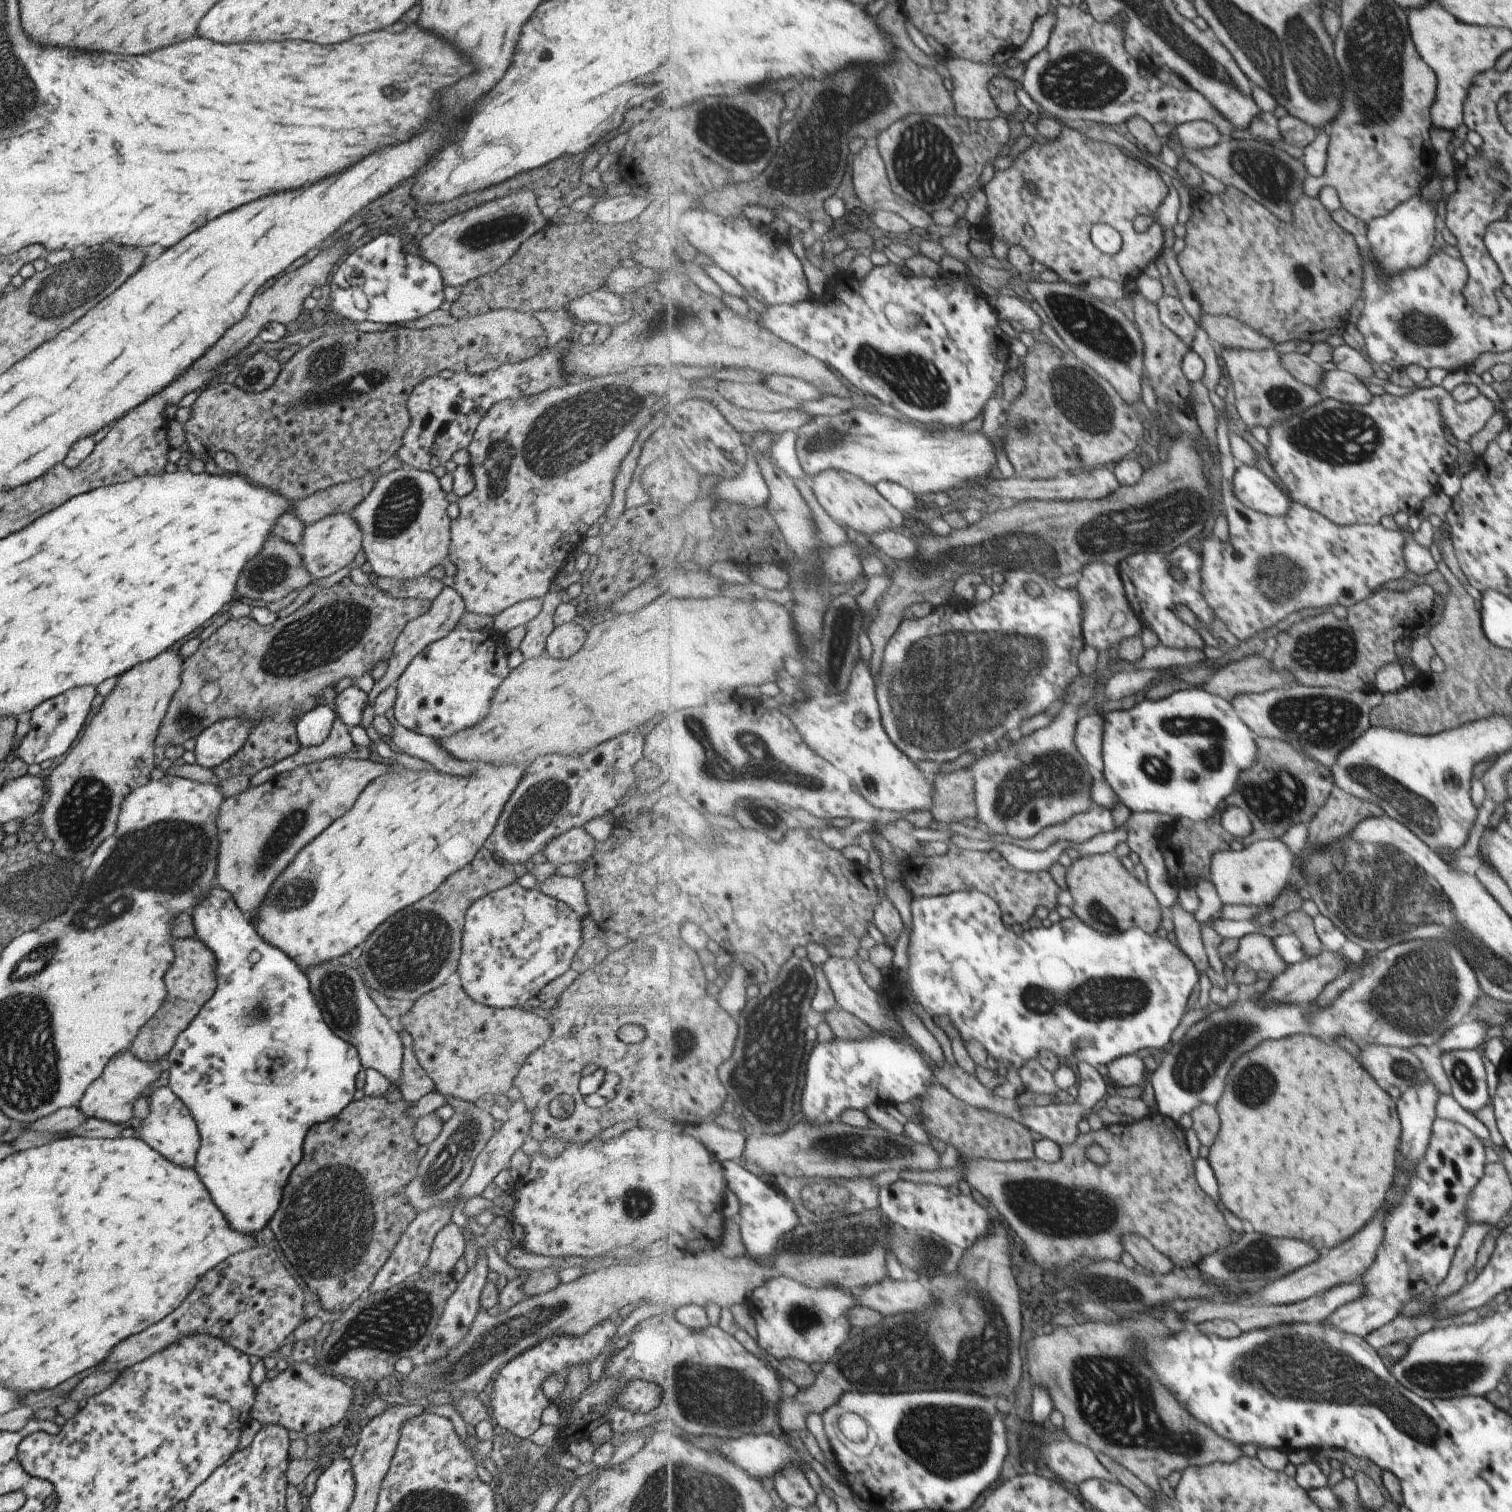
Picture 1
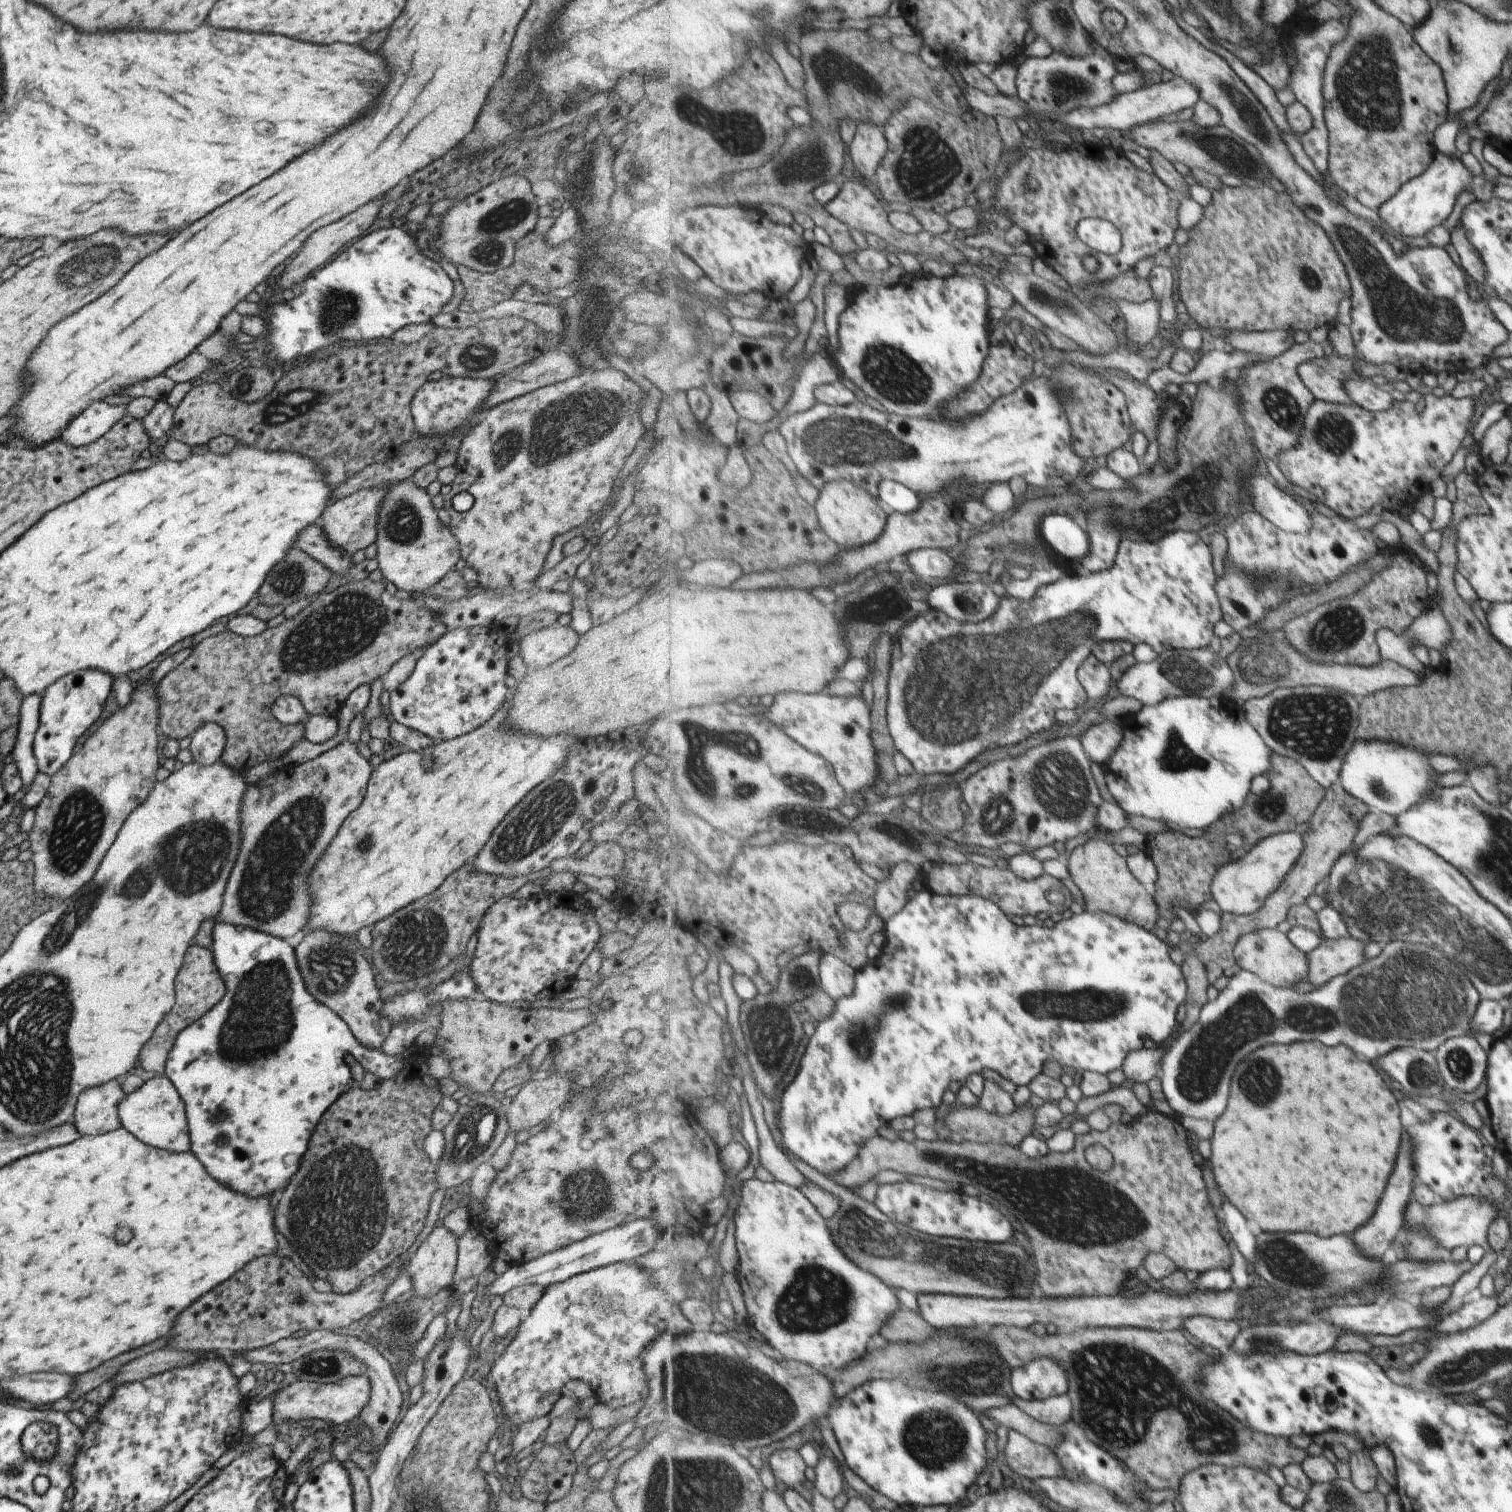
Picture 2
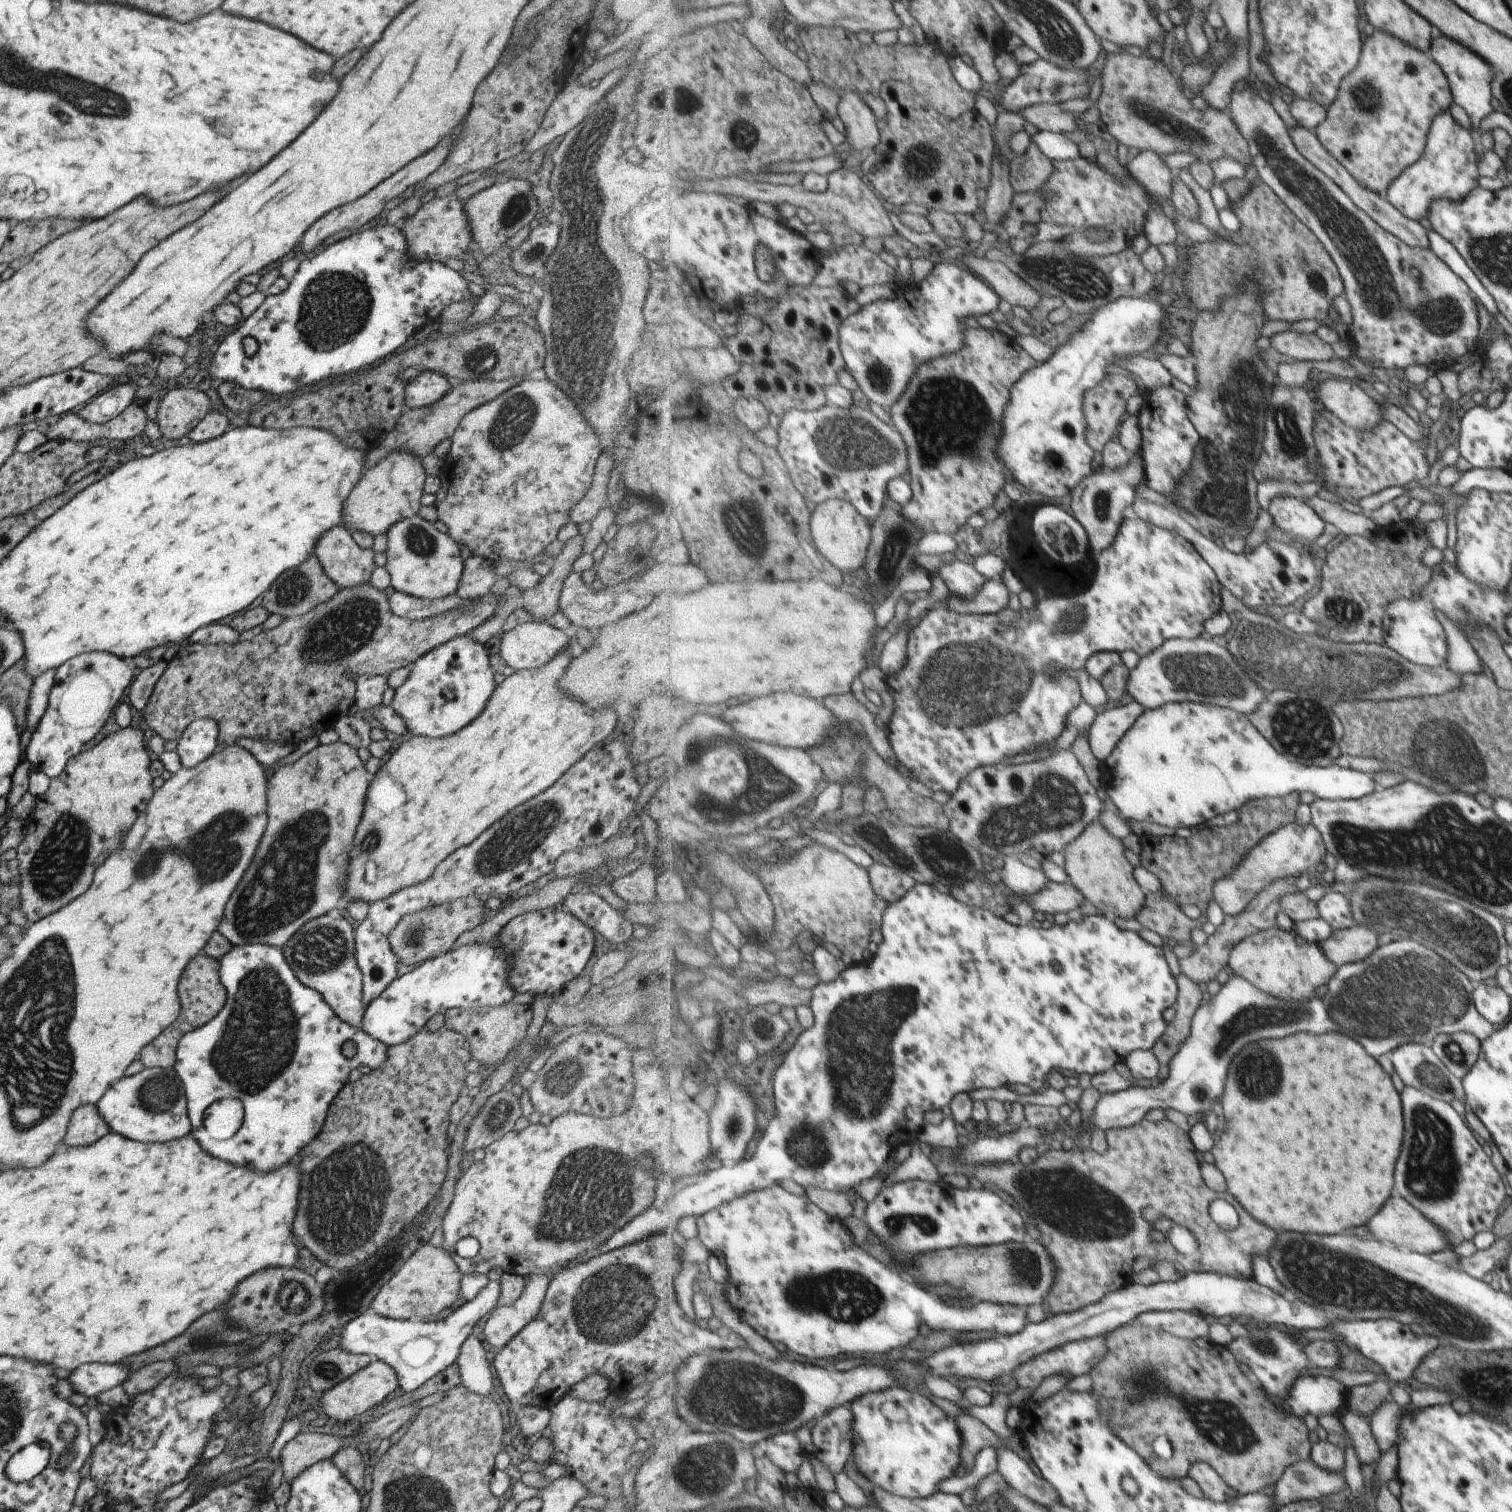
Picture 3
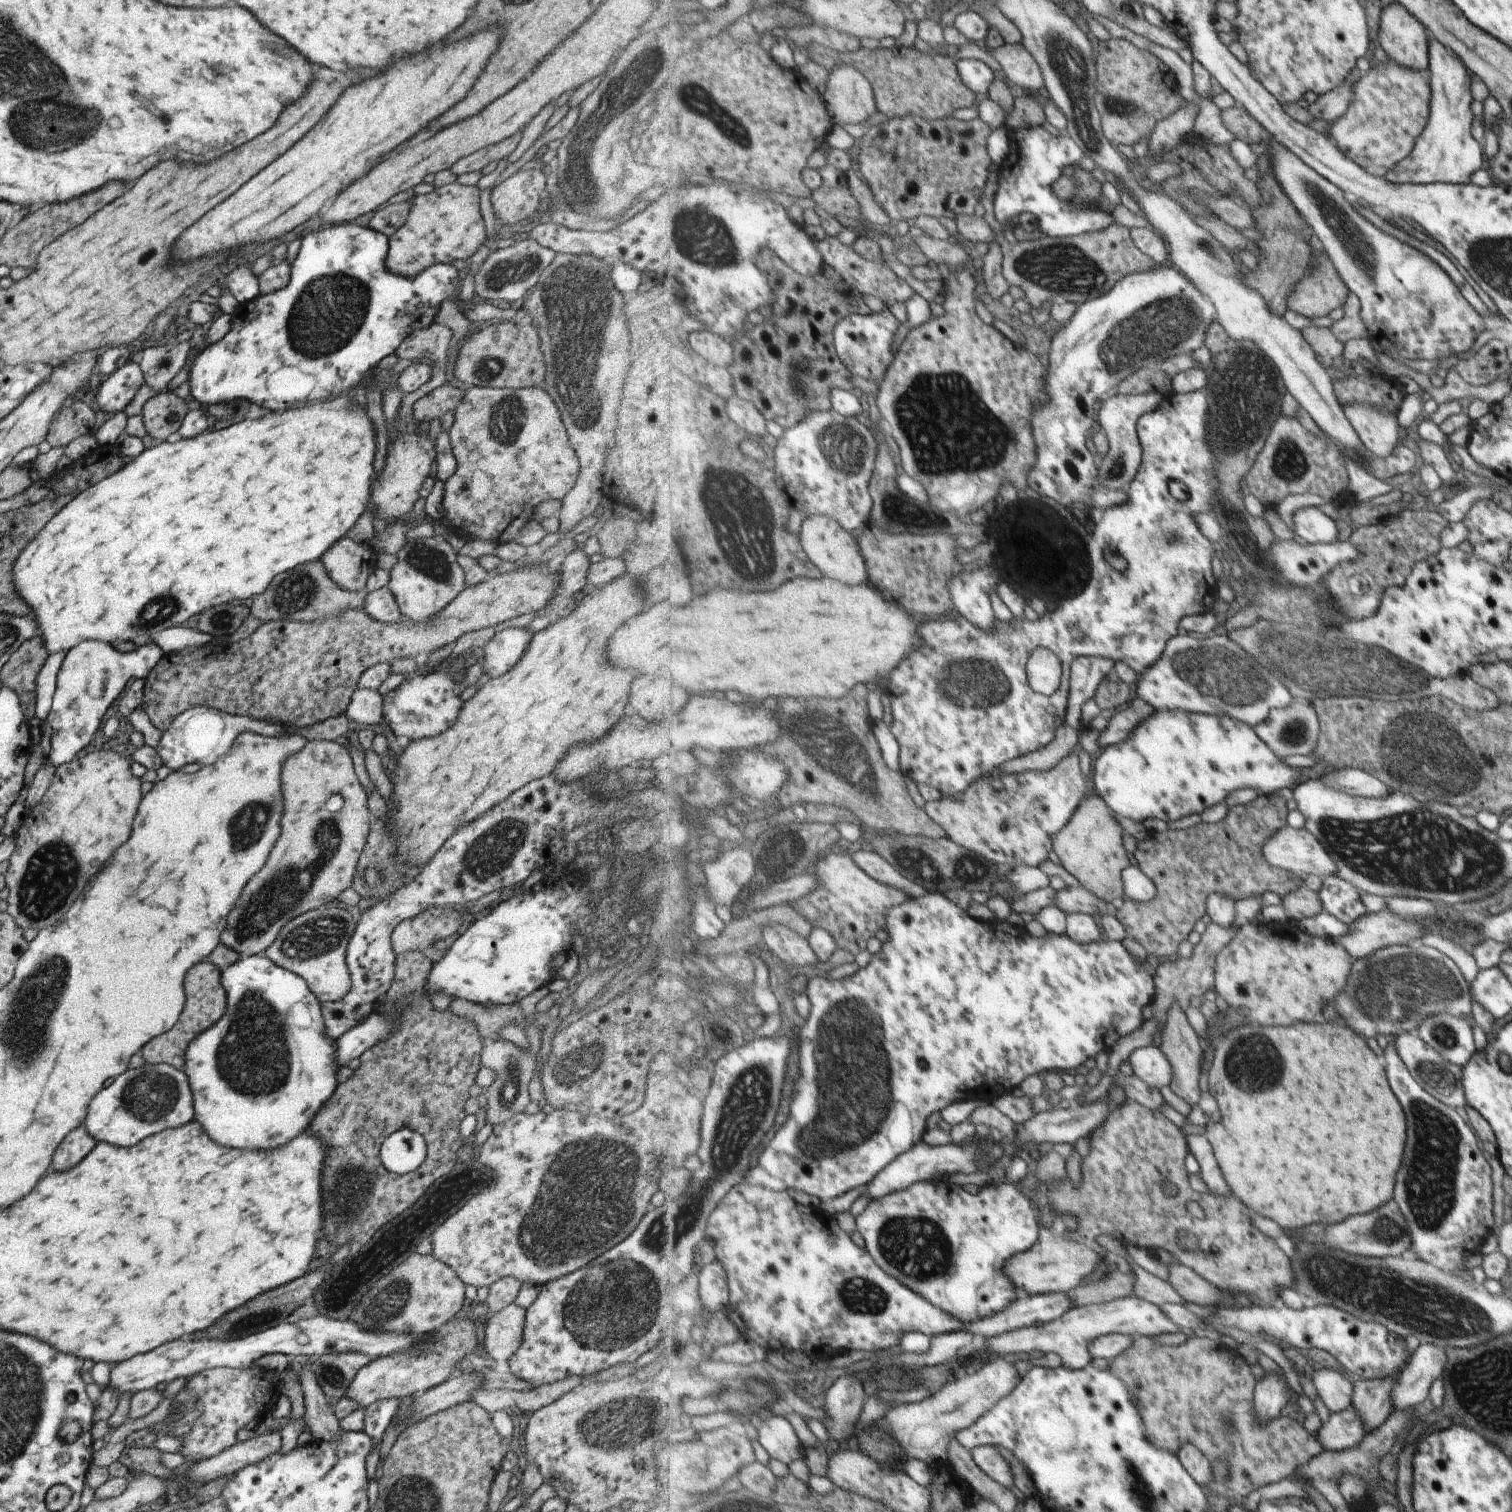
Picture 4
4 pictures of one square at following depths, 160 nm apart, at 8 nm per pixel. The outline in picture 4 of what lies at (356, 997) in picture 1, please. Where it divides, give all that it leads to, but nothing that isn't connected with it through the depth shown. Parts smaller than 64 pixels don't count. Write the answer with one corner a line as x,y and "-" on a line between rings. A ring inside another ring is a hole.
333,904
319,906
287,922
264,954
279,967
302,977
321,1003
342,1000
351,990
346,955
356,928
354,918
346,908
337,908

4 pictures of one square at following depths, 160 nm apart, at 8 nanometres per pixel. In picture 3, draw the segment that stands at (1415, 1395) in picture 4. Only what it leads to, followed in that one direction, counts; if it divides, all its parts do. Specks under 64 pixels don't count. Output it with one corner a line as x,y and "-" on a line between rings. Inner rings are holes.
1389,1397
1372,1414
1372,1434
1374,1434
1374,1440
1380,1448
1380,1452
1388,1452
1397,1442
1404,1407

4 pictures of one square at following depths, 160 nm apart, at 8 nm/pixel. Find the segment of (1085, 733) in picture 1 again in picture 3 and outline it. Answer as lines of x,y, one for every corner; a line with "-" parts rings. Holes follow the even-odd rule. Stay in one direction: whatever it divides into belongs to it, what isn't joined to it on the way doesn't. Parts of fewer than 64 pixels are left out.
1137,702
1107,711
1101,710
1090,730
1089,742
1095,757
1102,763
1108,760
1122,738
1130,733
1146,712
1146,706

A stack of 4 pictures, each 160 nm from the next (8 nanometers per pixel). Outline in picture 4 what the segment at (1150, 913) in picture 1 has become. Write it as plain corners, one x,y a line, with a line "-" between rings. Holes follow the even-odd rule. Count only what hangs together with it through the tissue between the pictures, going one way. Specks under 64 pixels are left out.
1094,792
1082,802
1081,809
1074,814
1074,819
1069,826
1054,838
1054,848
1063,867
1083,887
1107,902
1125,907
1124,870
1132,866
1132,860
1124,844
1124,834
1124,828
1112,816
1109,804

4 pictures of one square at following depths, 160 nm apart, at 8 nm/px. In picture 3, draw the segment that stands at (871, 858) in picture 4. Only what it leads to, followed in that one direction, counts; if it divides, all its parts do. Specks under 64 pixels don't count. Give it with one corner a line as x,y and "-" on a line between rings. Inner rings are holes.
872,864
869,876
878,895
892,903
900,901
917,884
908,870
888,868
882,864

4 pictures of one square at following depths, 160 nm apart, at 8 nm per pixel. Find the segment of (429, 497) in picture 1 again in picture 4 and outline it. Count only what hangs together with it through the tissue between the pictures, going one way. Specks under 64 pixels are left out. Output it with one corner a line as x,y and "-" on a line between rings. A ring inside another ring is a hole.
422,537
406,541
396,554
389,589
399,604
401,616
416,625
426,624
465,589
465,572
458,564
454,548
442,537

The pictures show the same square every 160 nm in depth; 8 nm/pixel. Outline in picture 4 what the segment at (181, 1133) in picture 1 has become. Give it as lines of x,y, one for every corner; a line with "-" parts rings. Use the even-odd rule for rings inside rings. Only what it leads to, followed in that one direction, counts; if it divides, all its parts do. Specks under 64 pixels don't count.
145,1063
106,1084
102,1092
90,1101
87,1114
83,1120
84,1129
97,1144
104,1141
116,1146
134,1146
146,1136
178,1128
194,1120
192,1090
183,1070
167,1063

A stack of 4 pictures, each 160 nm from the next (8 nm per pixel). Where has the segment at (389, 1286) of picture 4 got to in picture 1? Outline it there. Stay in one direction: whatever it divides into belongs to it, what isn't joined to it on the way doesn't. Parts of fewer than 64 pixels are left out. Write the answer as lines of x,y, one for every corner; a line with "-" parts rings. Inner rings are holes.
454,1222
446,1223
434,1237
427,1264
428,1274
452,1272
465,1251
463,1229

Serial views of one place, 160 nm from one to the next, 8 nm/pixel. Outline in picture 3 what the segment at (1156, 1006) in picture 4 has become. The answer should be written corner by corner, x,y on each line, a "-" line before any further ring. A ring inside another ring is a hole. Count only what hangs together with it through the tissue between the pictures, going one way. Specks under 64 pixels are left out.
1297,877
1274,882
1269,889
1254,898
1243,914
1227,915
1216,934
1209,936
1207,944
1197,946
1197,951
1194,951
1191,956
1182,958
1182,950
1178,950
1180,971
1186,976
1190,976
1196,984
1208,984
1210,981
1216,980
1220,971
1230,965
1232,954
1240,942
1243,942
1248,936
1278,927
1278,916
1280,916
1280,912
1284,912
1282,898
1288,894
1298,894
1298,892
1300,892
1300,888
1298,888

